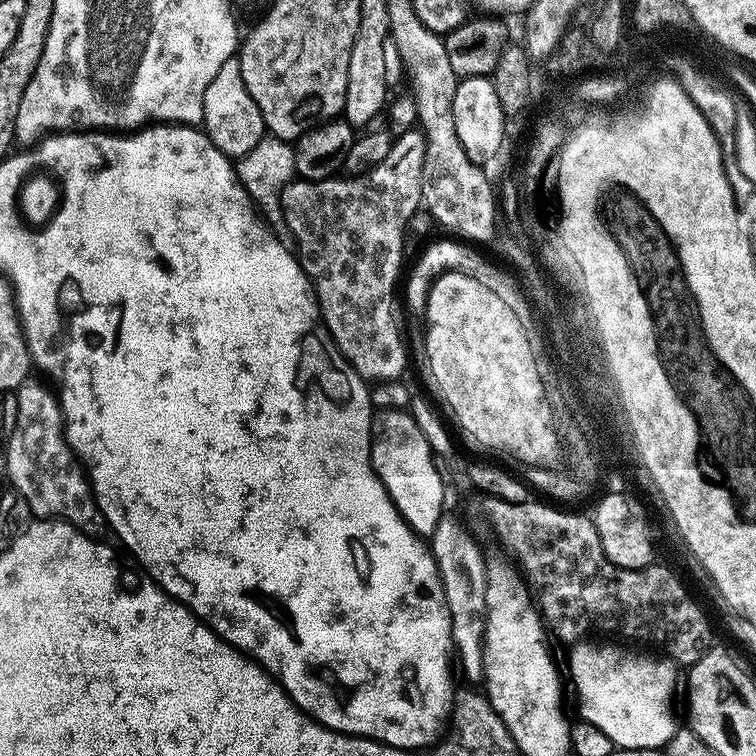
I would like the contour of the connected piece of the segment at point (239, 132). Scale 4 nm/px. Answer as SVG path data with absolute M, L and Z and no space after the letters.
M233 58L218 70L218 75L206 86L204 99L204 118L202 131L230 158L244 156L266 135L264 119L258 110L258 102L250 98L250 90L246 90L246 82L242 82L242 66L239 59Z

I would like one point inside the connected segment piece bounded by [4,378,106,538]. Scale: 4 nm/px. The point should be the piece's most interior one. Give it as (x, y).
(41, 466)

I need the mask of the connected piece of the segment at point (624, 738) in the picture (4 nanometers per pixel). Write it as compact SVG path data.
M588 638L575 641L571 645L570 674L578 698L579 717L597 726L619 749L663 749L667 747L678 727L672 706L677 665L667 657L639 650L634 646L610 642L594 642L592 638Z

